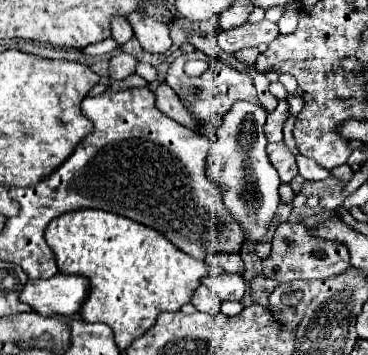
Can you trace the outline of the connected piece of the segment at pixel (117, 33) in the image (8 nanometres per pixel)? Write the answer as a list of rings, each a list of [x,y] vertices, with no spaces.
[[[117,16],[117,26],[111,26],[111,36],[113,36],[119,44],[125,44],[125,42],[133,36],[133,30],[131,30],[129,22],[127,22],[123,16]]]

